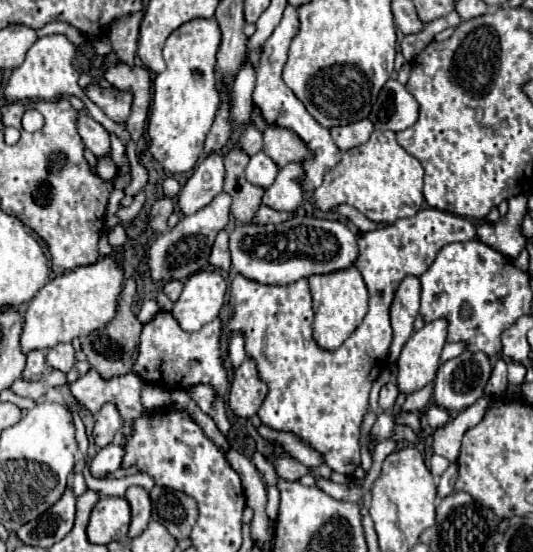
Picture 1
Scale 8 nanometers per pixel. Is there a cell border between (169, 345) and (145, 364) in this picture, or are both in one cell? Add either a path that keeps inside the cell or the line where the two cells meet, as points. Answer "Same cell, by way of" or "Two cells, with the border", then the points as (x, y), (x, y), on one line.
Same cell, by way of (154, 354)

